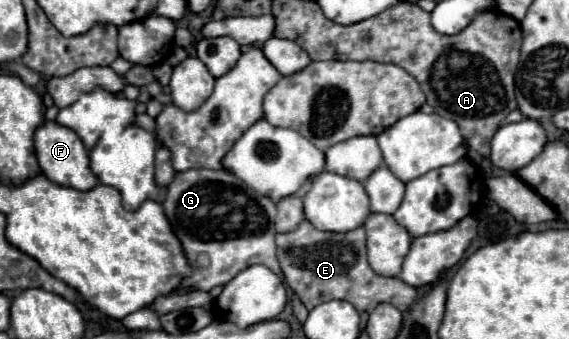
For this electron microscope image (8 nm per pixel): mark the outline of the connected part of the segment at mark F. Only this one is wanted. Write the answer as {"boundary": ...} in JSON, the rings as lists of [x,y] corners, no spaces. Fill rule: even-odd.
{"boundary":[[[43,122],[35,132],[35,150],[37,150],[41,172],[51,182],[81,190],[81,192],[87,192],[99,184],[99,180],[95,178],[89,166],[89,150],[83,146],[81,138],[73,130],[67,130],[65,126],[59,126],[57,122]]]}

